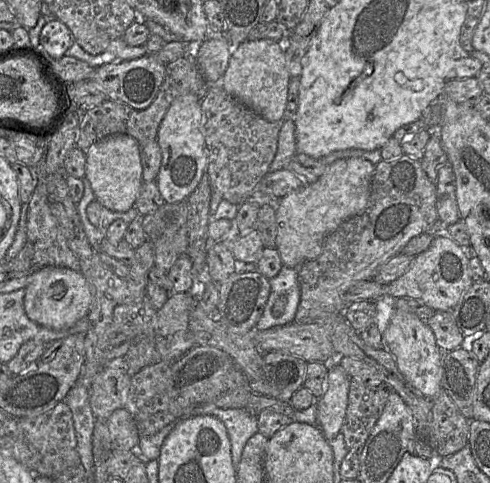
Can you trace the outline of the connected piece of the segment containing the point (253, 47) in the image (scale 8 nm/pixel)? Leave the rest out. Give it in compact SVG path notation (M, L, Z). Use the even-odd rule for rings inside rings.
M269 39L241 43L231 54L222 88L269 122L281 122L287 105L290 74L283 42Z

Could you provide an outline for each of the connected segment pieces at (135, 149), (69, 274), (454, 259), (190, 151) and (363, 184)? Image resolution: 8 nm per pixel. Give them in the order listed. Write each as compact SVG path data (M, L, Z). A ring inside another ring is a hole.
M114 134L93 143L86 154L85 177L95 194L95 199L111 211L126 212L135 206L143 184L140 145L126 134Z
M44 266L35 269L25 287L24 309L37 324L54 329L69 329L88 315L92 303L92 286L81 271L66 267Z
M449 235L434 237L429 248L413 258L407 272L387 285L386 295L422 301L435 311L451 311L473 284L470 252L471 246L462 248Z
M195 94L177 97L162 120L157 134L162 160L156 178L161 196L166 203L186 200L195 190L207 167L207 149L204 137L204 115L200 98Z
M354 157L339 159L326 167L323 175L314 183L293 191L283 197L276 206L276 246L283 265L299 268L306 261L314 260L323 250L325 238L347 219L362 214L367 208L375 165L370 161Z

